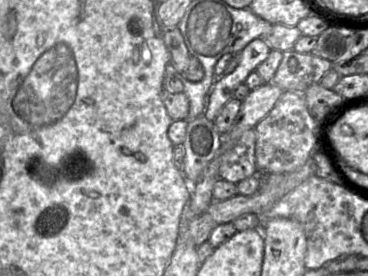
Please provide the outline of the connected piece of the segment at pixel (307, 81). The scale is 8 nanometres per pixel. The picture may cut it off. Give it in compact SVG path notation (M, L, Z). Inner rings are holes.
M288 50L283 52L272 82L283 91L305 92L312 84L319 83L331 68L332 62L313 53Z

